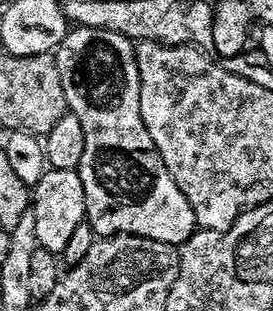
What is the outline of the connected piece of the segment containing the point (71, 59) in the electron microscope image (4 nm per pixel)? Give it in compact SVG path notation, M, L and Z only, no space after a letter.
M76 25L53 53L67 109L81 120L87 141L78 168L85 190L86 225L99 238L134 236L182 247L197 229L193 208L169 176L145 128L132 39L105 28Z

